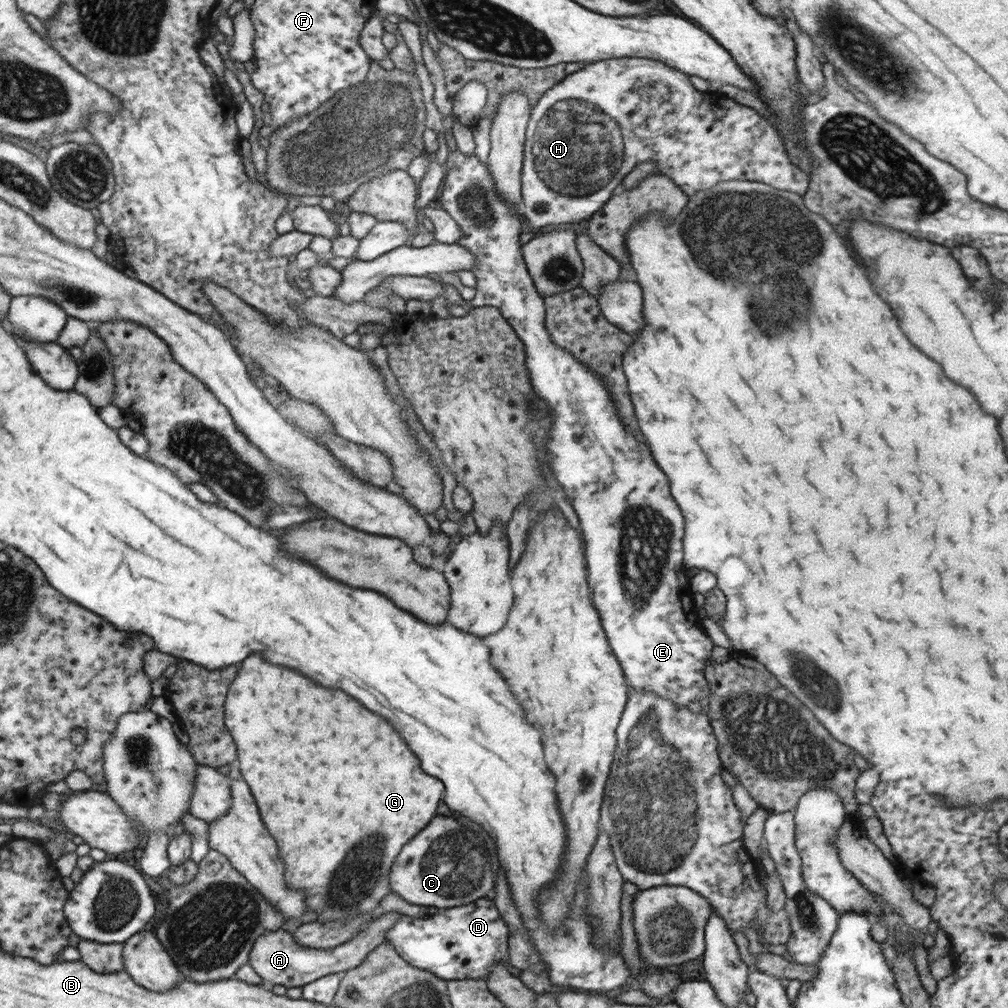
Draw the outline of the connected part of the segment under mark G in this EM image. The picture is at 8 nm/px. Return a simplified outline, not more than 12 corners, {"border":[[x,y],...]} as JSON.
{"border":[[250,656],[224,723],[316,921],[380,910],[444,784]]}

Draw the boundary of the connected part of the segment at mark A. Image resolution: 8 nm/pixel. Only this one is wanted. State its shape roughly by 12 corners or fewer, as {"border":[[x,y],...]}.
{"border":[[380,911],[331,949],[280,927],[257,938],[250,965],[265,985],[303,987],[358,966],[400,915]]}

